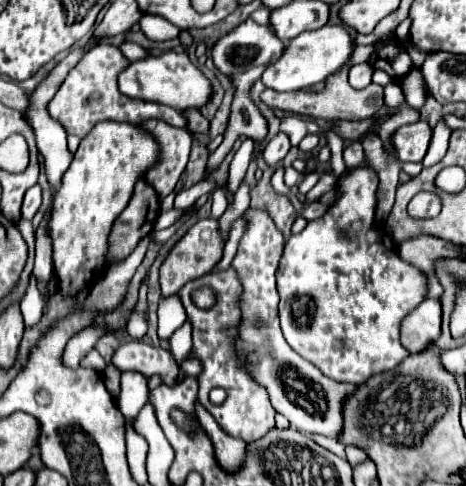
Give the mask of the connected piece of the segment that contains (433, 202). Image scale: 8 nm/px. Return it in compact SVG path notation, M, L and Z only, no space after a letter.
M418 193L410 205L408 213L412 217L434 217L440 213L440 199L434 193Z

